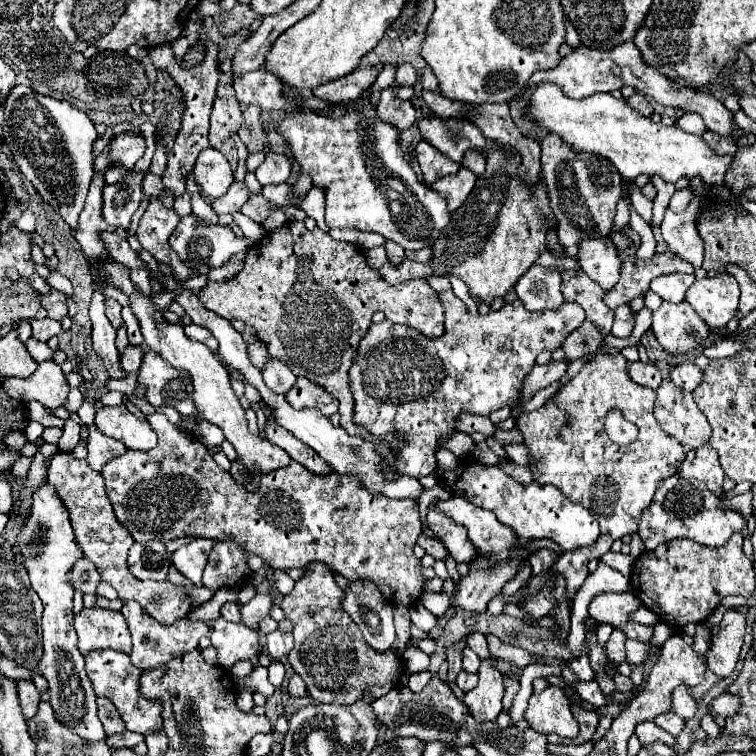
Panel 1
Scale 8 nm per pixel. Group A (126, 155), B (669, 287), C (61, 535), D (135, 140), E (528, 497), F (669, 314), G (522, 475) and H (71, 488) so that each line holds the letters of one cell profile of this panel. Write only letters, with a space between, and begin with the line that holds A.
A D
B
C
E
F
G
H

